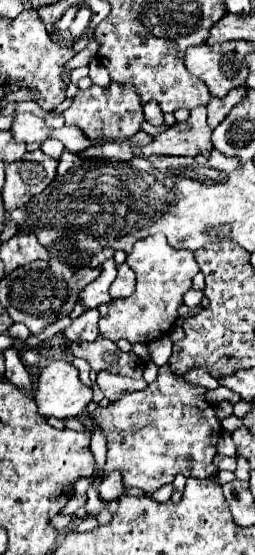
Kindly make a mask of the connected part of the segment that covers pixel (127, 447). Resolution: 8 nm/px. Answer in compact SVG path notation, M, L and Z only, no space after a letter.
M164 365L158 369L156 381L144 391L132 391L110 401L106 407L96 407L92 423L106 437L108 459L112 459L114 469L122 471L124 487L138 487L144 493L152 493L172 483L178 473L206 479L218 471L214 455L222 427L214 405L208 403L204 393L204 387L178 379Z

